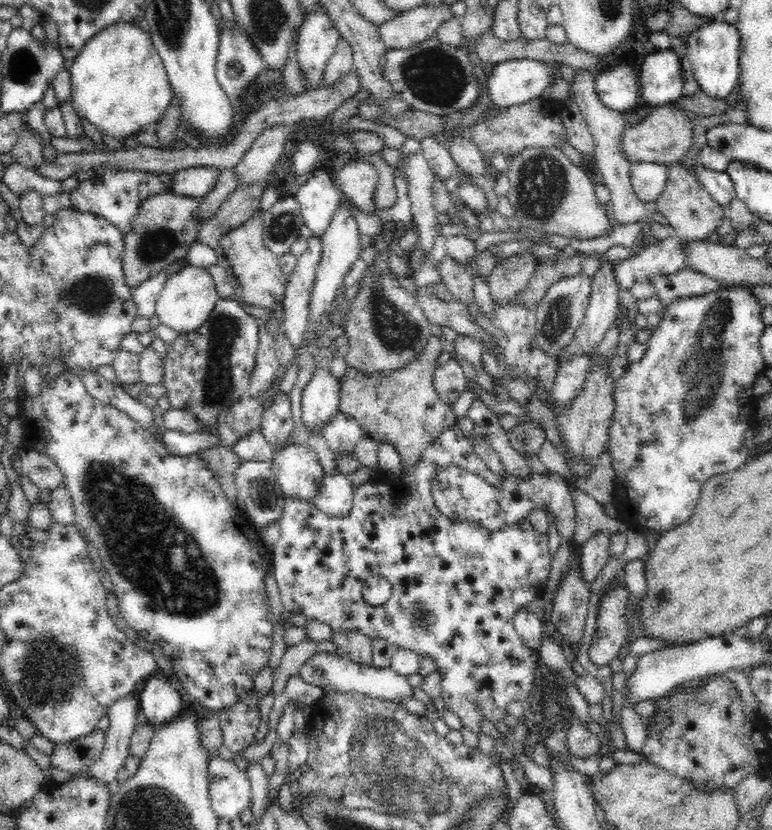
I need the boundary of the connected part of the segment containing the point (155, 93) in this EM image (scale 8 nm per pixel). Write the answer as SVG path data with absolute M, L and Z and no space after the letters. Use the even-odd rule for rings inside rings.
M118 21L105 26L86 42L68 70L72 81L70 103L78 116L119 140L133 137L162 119L174 96L150 33L134 23Z

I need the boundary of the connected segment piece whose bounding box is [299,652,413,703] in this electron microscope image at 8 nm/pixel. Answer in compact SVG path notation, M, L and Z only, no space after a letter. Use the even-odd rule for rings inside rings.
M336 653L313 654L304 666L300 668L299 676L304 682L322 688L337 690L338 692L356 692L400 703L402 700L413 697L412 685L406 677L398 675L391 667L376 668L374 665L362 665Z

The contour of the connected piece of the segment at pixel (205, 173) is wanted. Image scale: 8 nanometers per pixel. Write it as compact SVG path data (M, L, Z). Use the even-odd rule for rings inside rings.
M213 166L190 167L173 174L170 191L174 195L204 198L214 189L221 169Z

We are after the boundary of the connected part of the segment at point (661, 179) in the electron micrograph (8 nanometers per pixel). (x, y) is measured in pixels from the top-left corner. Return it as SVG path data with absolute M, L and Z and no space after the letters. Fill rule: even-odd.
M650 161L633 162L630 181L634 193L643 203L655 201L663 192L668 178L667 163Z

